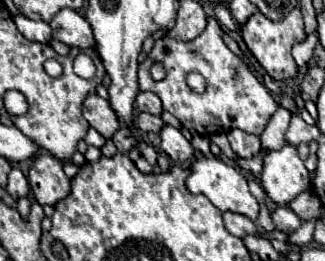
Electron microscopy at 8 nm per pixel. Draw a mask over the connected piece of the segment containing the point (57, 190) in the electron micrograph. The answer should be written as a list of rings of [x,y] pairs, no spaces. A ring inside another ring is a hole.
[[[50,153],[34,157],[28,171],[30,189],[40,205],[52,205],[70,193],[70,179],[62,171],[62,161]]]

